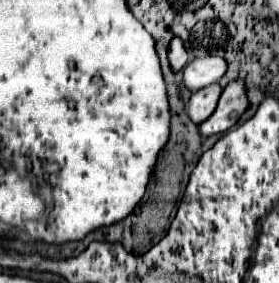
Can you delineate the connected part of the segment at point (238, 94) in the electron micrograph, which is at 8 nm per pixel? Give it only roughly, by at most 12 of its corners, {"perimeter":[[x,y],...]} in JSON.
{"perimeter":[[242,80],[222,90],[216,110],[198,124],[202,136],[232,128],[248,108]]}

